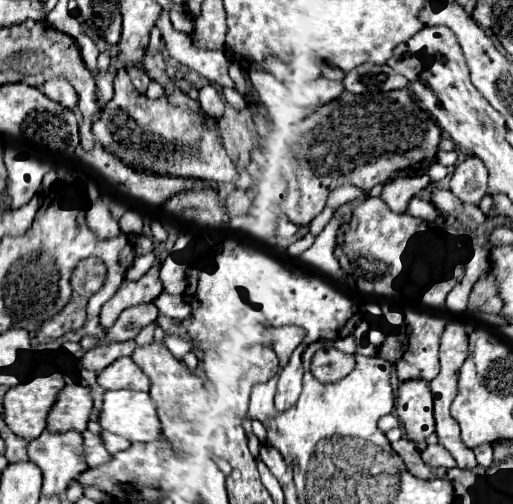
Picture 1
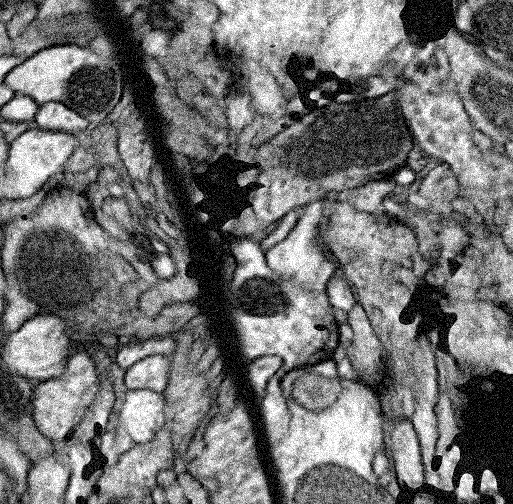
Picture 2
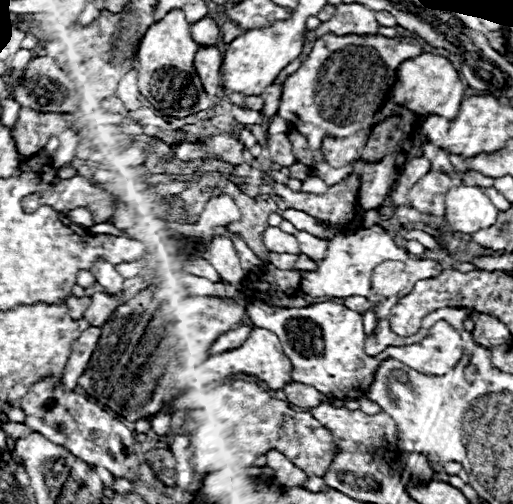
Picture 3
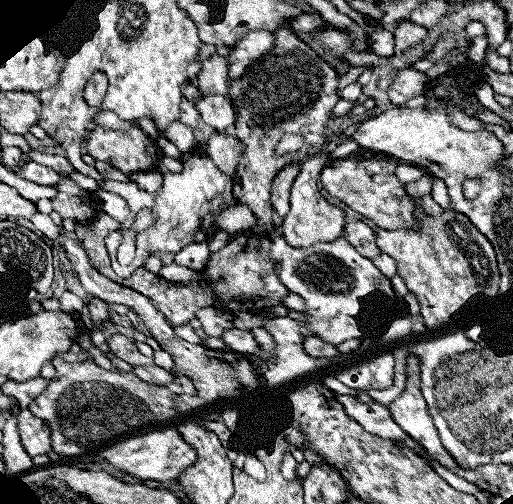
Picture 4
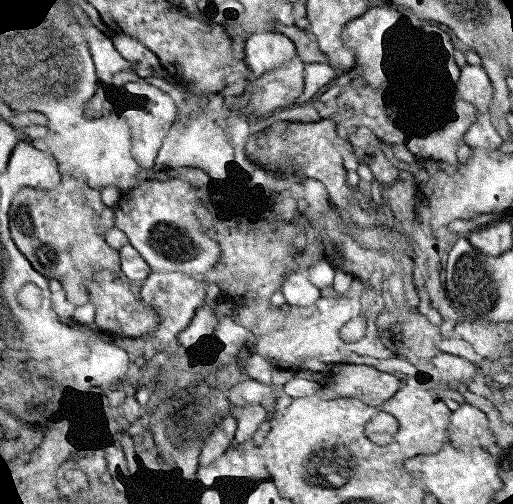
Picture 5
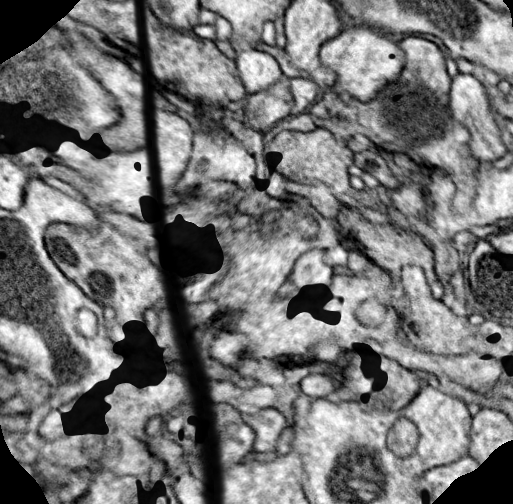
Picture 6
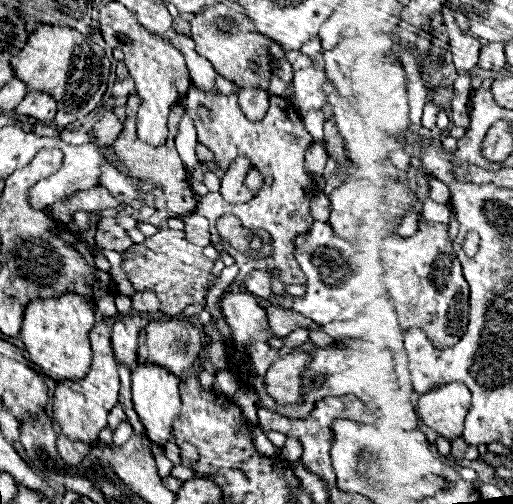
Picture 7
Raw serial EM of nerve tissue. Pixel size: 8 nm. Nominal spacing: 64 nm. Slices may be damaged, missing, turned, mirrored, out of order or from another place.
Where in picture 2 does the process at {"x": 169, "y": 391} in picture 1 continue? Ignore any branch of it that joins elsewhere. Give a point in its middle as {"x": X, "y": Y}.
{"x": 184, "y": 412}

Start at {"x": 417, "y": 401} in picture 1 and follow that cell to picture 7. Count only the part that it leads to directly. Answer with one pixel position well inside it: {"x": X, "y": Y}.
{"x": 443, "y": 412}

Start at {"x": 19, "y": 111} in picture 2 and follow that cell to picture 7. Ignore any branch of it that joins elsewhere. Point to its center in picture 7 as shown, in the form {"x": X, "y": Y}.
{"x": 11, "y": 95}

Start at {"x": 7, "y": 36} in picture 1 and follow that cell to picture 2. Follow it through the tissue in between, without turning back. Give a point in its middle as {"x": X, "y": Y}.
{"x": 76, "y": 15}

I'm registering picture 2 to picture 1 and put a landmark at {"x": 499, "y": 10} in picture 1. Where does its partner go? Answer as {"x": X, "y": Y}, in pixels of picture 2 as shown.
{"x": 479, "y": 15}

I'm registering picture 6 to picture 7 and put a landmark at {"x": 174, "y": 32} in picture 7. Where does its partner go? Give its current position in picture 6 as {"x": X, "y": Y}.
{"x": 428, "y": 368}

